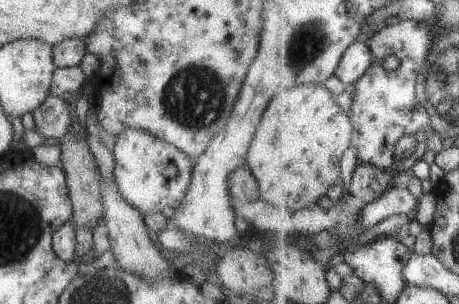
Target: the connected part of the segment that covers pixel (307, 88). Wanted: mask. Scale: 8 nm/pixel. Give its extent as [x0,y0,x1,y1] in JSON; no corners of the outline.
[245,84,353,211]

